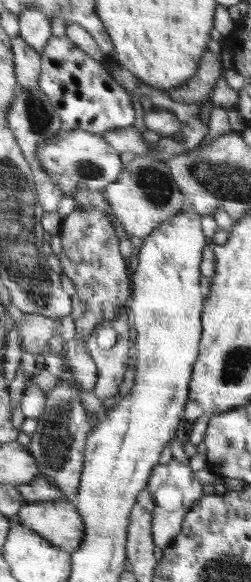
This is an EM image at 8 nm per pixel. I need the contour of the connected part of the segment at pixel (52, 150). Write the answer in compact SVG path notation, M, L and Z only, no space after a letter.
M79 128L69 132L62 129L57 136L45 140L37 148L37 160L67 196L83 188L90 192L103 192L107 186L115 183L124 168L121 155L102 136Z

